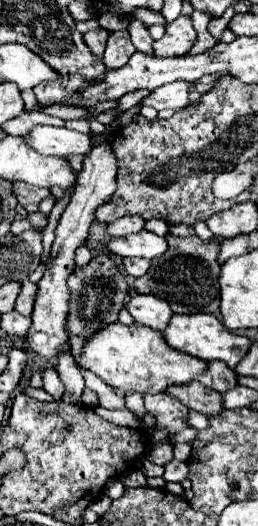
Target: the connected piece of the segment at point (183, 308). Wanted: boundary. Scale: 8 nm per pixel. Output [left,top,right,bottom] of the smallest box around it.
[133,235,221,319]

